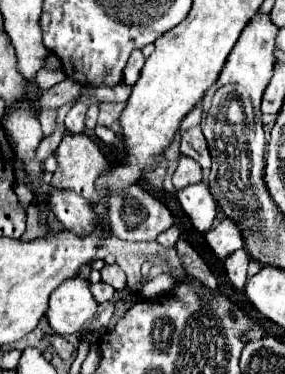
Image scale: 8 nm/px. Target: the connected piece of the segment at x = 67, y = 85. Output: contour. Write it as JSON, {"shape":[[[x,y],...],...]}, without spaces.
{"shape":[[[67,78],[61,84],[53,86],[51,90],[41,92],[39,104],[41,104],[41,108],[63,106],[67,102],[77,102],[79,96],[81,96],[81,84],[79,82],[73,82],[73,78]]]}

